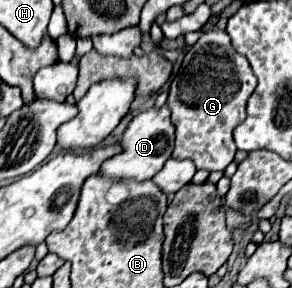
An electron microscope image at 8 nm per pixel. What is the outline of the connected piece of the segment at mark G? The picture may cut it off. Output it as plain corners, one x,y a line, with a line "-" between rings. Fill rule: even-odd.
209,33
187,51
177,77
171,81
167,107
175,125
177,143
173,157
191,159
197,169
225,171
235,157
233,129
247,117
247,101
257,85
249,61
231,45
209,45
-
241,81
241,87
239,87

